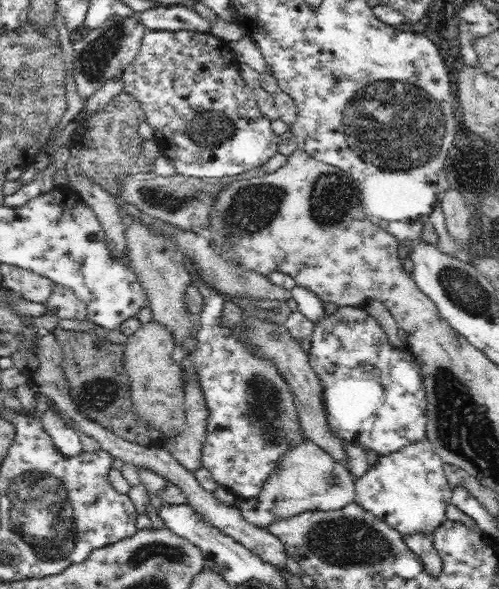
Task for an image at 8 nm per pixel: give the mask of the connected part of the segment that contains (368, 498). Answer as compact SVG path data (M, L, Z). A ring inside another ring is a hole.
M427 437L403 447L402 451L395 451L389 455L379 455L377 465L370 466L363 477L355 480L355 499L363 510L375 515L375 519L381 519L393 530L399 531L403 537L419 532L434 532L441 523L447 521L447 507L452 504L453 489L446 479L444 462L435 453L433 445Z

